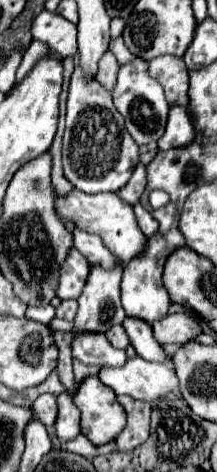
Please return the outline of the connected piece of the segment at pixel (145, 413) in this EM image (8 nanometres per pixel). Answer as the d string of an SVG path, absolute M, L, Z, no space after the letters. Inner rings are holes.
M118 396L118 402L128 414L126 428L116 438L116 450L118 452L130 452L138 446L142 446L150 436L150 404L136 402L128 396Z

